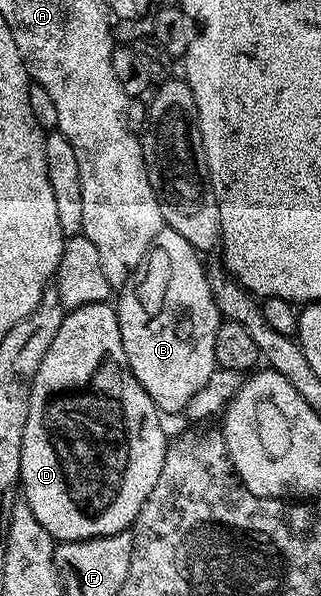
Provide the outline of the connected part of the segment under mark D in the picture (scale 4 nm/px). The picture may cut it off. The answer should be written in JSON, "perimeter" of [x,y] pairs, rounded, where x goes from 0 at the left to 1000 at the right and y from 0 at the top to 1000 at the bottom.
{"perimeter":[[[340,505],[299,510],[262,510],[249,517],[215,522],[187,544],[187,557],[150,582],[137,604],[125,604],[125,624],[112,624],[112,638],[100,644],[100,664],[87,678],[87,711],[75,711],[75,738],[62,752],[62,822],[75,841],[100,852],[100,866],[137,879],[137,886],[181,909],[246,909],[277,903],[343,903],[352,896],[383,894],[430,869],[449,839],[461,839],[461,826],[486,819],[486,805],[498,805],[498,785],[511,785],[523,733],[505,716],[511,706],[495,685],[449,658],[424,631],[405,622],[399,604],[386,597],[386,577],[374,570],[374,544],[364,518]]]}

